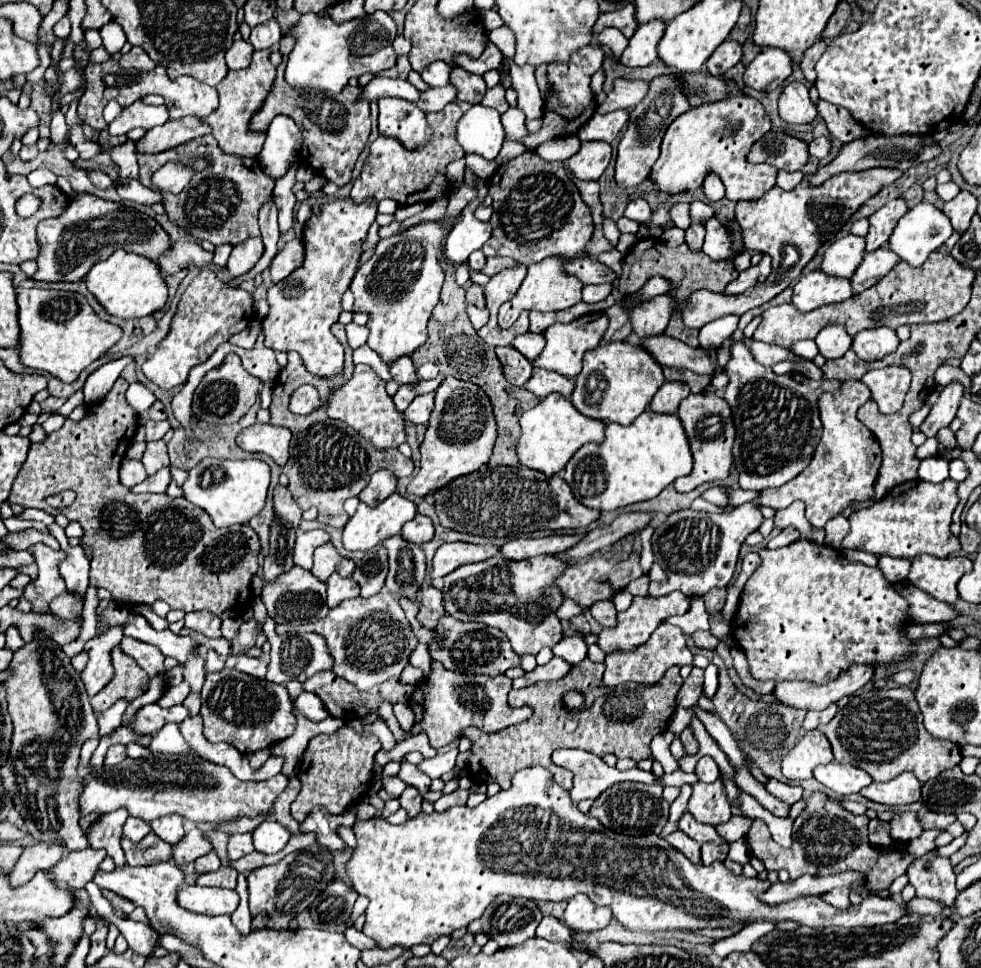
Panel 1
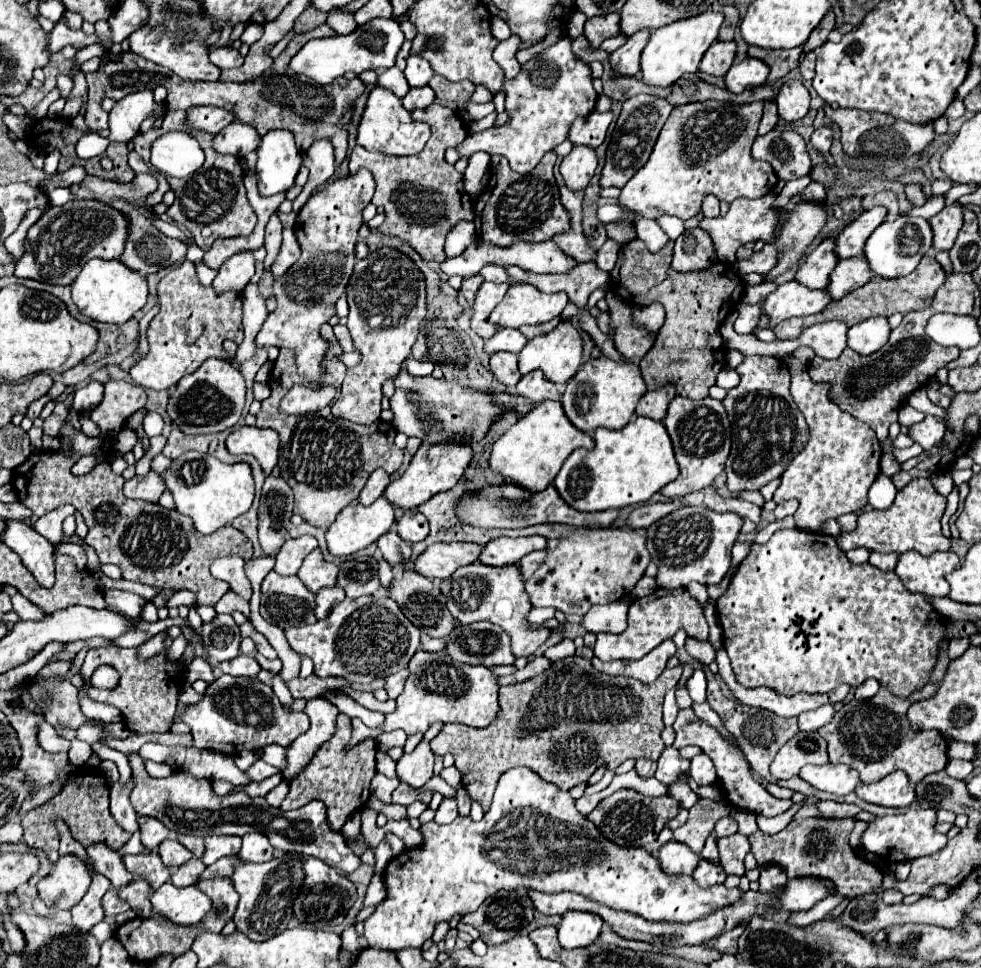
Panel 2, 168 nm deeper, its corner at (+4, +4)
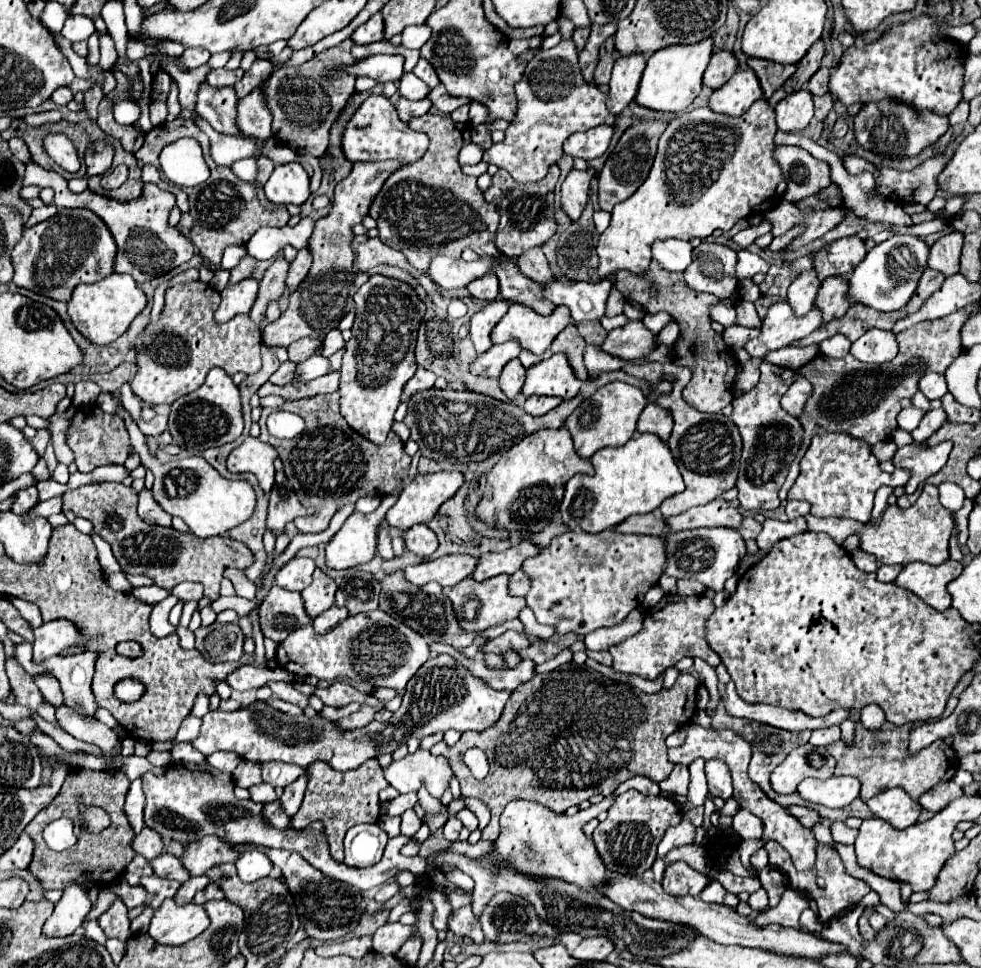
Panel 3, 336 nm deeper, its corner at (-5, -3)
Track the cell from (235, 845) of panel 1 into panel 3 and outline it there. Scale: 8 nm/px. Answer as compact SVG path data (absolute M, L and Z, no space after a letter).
M208 835L196 843L186 845L186 855L182 857L182 863L190 871L190 875L204 875L216 865L236 863L240 855L242 853L228 841L220 839L218 835Z

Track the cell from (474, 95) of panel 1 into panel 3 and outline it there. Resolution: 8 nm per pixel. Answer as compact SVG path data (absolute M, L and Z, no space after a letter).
M442 83L428 93L428 99L432 101L432 105L434 105L438 111L448 113L448 115L450 115L452 111L456 111L458 107L472 103L472 99L468 99L468 97L452 97L452 95L448 95Z

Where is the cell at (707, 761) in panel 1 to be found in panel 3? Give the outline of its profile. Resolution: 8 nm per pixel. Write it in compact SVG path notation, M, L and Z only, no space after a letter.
M718 759L706 761L706 779L708 779L708 789L712 797L714 795L722 799L732 797L732 779L724 761L718 761Z

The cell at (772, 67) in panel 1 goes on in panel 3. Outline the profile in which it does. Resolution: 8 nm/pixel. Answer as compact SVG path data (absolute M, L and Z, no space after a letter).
M752 69L738 71L724 87L716 89L710 97L710 109L726 115L742 115L748 107L762 99L764 91Z

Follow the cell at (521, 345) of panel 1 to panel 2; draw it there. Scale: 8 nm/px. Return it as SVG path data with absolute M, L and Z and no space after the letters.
M501 328L497 330L483 346L483 350L491 356L495 352L513 352L519 354L521 348L527 344L525 336L519 330L511 330L511 328Z

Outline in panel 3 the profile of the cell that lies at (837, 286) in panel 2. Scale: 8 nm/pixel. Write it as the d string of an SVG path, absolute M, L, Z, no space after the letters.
M828 277L822 281L820 295L816 297L816 307L824 311L824 323L842 317L852 299L848 299L848 279L846 277Z

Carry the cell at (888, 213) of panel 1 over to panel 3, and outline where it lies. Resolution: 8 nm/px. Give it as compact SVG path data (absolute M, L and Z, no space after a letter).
M842 237L814 253L814 267L820 271L820 279L830 275L850 275L854 267L866 257L868 245L860 237Z

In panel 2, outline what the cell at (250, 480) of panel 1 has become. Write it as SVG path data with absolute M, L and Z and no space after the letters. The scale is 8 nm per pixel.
M195 450L183 452L179 458L171 460L169 468L159 476L163 476L165 488L173 494L175 510L189 516L201 534L213 534L221 526L231 524L237 516L245 514L251 508L251 502L255 498L255 484L249 464L239 462L229 466L209 454Z

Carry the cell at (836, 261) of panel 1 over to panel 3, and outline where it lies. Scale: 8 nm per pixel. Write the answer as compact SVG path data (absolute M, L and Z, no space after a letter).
M814 267L810 271L802 271L792 281L792 285L788 289L788 301L792 303L796 315L804 315L814 307L820 285L822 285L822 281L818 279L818 271Z

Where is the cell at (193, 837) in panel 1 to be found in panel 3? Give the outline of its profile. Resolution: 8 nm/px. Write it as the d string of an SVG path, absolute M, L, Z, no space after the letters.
M162 853L160 857L152 859L150 865L152 865L154 873L160 875L160 877L176 879L176 881L180 881L180 883L184 883L184 881L190 879L190 873L188 873L188 869L182 865L182 861L180 861L178 857L170 855L170 853Z

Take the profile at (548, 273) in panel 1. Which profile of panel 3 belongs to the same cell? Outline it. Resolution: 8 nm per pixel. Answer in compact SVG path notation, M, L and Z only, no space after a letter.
M510 303L508 313L492 331L492 341L504 343L508 339L518 339L524 349L542 355L570 323L572 315L564 305L558 305L550 315L540 315L522 303Z

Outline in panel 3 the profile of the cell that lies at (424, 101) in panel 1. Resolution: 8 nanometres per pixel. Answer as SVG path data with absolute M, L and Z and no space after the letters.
M396 97L394 105L396 105L400 119L404 119L404 121L410 121L412 117L420 117L420 115L424 115L432 109L432 103L430 103L428 97L420 99L420 101L408 101L404 97Z

